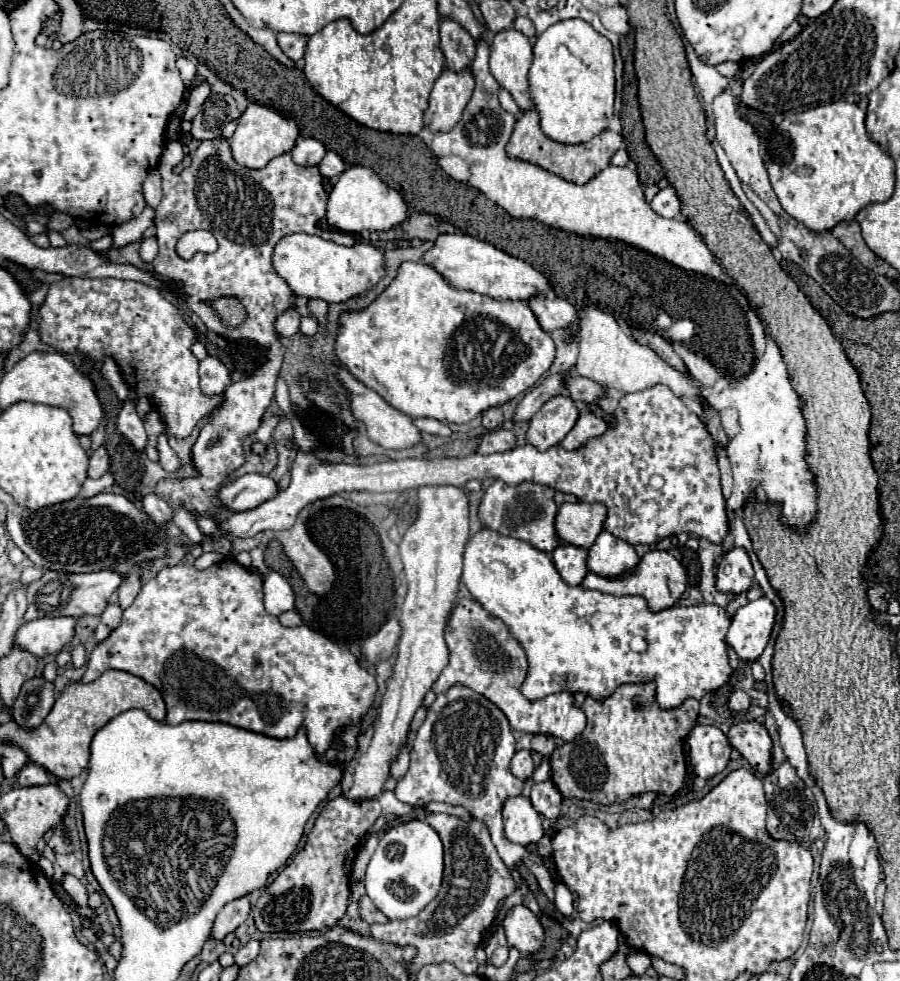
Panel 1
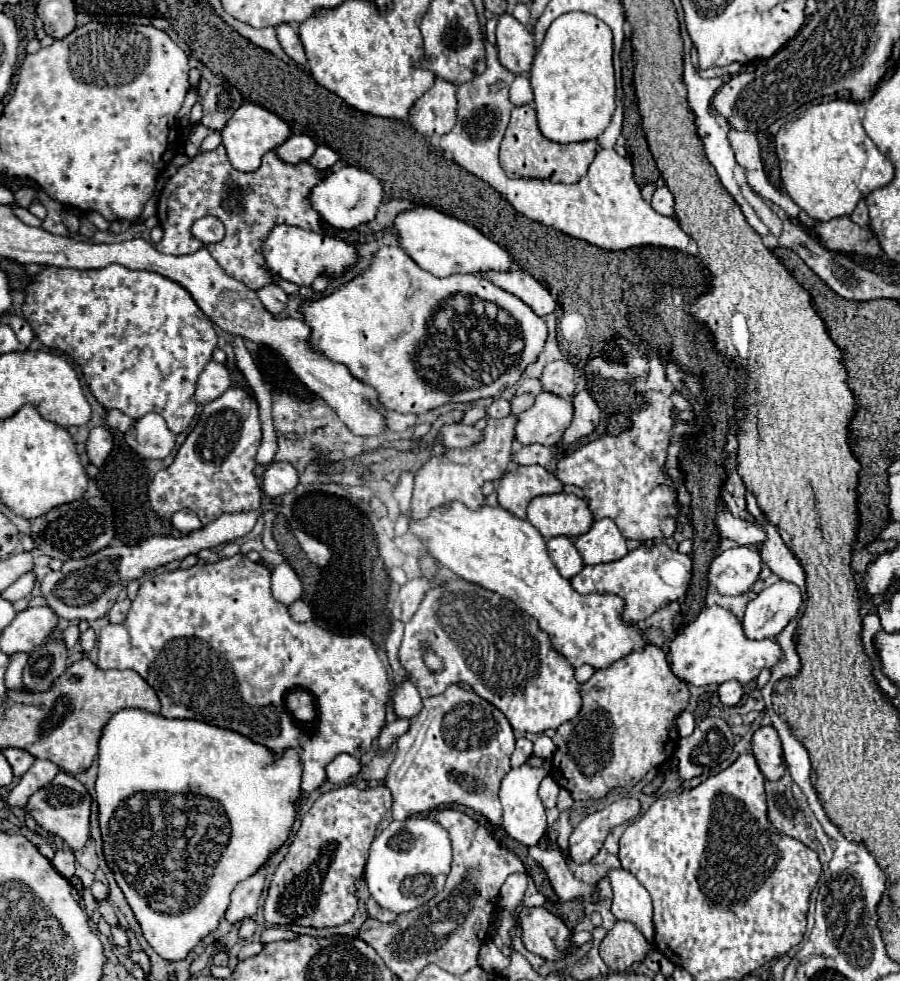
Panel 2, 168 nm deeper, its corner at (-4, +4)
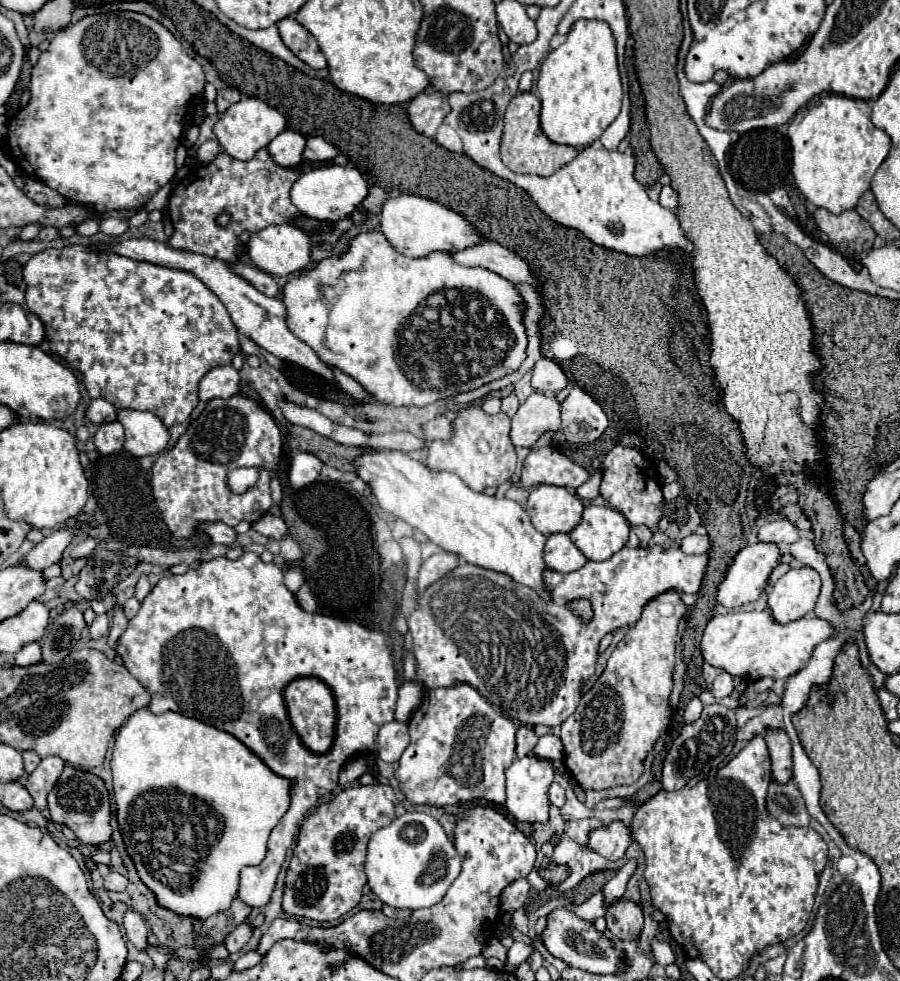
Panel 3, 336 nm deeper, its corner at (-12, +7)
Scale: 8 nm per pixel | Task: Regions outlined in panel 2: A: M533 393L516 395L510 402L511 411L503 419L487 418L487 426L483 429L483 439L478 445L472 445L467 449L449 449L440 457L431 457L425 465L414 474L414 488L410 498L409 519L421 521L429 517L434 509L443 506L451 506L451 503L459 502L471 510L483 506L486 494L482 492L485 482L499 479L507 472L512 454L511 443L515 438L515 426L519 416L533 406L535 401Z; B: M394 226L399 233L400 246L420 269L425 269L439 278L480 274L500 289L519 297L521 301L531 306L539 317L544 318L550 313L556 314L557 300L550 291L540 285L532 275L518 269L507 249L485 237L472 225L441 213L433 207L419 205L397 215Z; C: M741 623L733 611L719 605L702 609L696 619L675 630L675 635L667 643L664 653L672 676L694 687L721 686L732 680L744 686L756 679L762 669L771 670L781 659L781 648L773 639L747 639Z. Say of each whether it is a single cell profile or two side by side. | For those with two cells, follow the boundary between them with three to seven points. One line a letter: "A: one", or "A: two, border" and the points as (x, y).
A: one
B: two, border (516, 268), (509, 271), (488, 271), (481, 274)
C: one

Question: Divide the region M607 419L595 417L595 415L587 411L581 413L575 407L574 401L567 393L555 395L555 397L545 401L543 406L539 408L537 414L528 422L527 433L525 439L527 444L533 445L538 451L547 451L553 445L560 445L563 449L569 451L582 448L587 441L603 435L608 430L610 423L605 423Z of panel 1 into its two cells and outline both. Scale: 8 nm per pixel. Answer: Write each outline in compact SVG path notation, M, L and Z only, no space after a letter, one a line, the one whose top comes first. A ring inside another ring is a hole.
M567 393L555 395L545 401L528 422L525 433L527 444L533 445L538 451L547 451L553 445L560 445L567 433L574 429L579 415L571 396Z
M590 411L581 413L574 429L571 429L570 433L567 433L561 441L561 447L569 451L582 448L582 445L586 445L587 441L603 435L608 430L610 423L607 424L606 421L605 418L595 417Z

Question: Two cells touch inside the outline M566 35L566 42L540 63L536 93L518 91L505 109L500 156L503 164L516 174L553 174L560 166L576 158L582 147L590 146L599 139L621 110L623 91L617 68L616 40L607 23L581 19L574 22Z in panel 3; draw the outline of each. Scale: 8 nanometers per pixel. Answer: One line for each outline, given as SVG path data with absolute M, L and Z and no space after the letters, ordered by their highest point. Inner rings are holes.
M581 19L574 22L571 31L566 34L566 42L546 55L540 63L537 95L541 100L540 126L543 134L554 144L572 146L578 149L590 146L603 135L605 129L617 118L621 110L622 87L619 77L618 60L615 50L615 37L602 21Z
M530 91L515 94L505 109L503 133L500 142L500 156L503 164L516 174L538 174L548 176L576 158L580 149L554 144L543 134L540 126L541 100L537 93Z

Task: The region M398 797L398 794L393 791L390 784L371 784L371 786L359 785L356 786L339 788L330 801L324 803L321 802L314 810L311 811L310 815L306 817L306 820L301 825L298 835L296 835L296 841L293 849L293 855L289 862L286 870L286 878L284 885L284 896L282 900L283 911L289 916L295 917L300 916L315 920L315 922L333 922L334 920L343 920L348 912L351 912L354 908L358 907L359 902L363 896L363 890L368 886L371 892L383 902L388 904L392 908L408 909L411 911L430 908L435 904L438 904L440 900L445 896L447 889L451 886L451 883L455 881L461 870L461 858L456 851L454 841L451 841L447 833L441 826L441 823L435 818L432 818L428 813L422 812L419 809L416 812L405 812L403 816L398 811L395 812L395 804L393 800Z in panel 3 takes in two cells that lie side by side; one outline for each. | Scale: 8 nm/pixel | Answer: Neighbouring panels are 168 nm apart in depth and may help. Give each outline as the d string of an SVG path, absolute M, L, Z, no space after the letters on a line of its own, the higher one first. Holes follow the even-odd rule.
M371 784L339 788L330 801L321 802L301 825L286 870L283 911L315 922L343 920L358 907L367 886L364 865L368 843L376 830L395 819L393 800L398 794L390 784Z
M419 809L397 814L389 826L379 828L368 843L364 865L367 886L392 908L411 911L430 908L445 896L461 870L461 858L441 823Z

